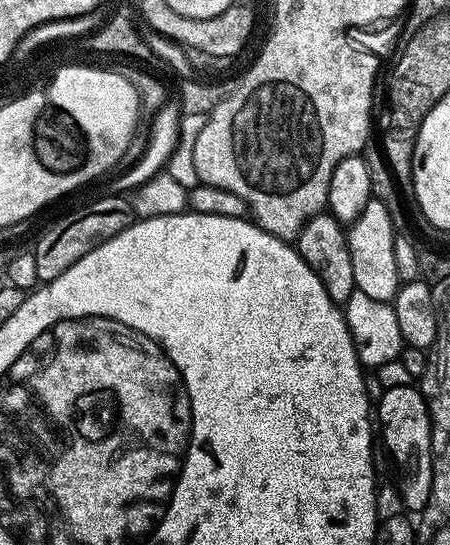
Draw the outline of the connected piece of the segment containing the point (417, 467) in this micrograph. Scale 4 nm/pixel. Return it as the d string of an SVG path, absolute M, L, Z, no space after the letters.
M396 384L393 388L385 387L383 391L381 391L378 397L378 403L380 403L380 420L378 416L378 432L384 435L384 444L388 447L387 455L390 457L392 455L392 460L396 463L396 488L400 491L400 500L405 504L406 507L409 508L407 511L409 513L416 512L416 514L423 513L424 507L426 506L426 502L430 498L430 482L432 481L432 471L430 470L430 454L432 453L432 423L430 422L430 418L428 417L428 407L426 406L426 402L424 401L424 395L420 393L419 387L413 386L412 388L408 384Z

